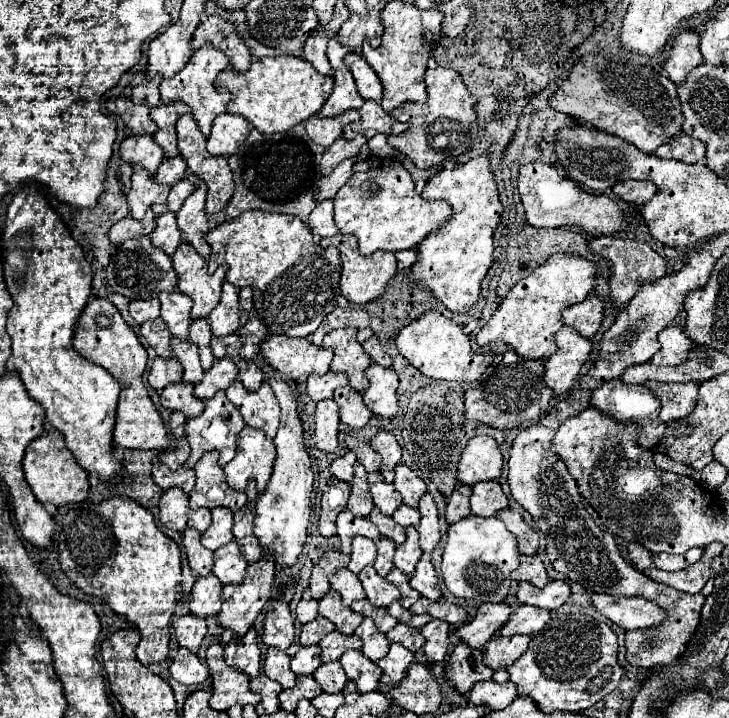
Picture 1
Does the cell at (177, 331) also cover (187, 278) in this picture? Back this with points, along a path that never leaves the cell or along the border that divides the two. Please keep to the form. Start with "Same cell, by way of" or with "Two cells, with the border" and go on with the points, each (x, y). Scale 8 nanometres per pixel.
Two cells, with the border (177, 290), (180, 290), (181, 294), (187, 295), (190, 299), (192, 299), (193, 307), (191, 310), (191, 318), (193, 320)

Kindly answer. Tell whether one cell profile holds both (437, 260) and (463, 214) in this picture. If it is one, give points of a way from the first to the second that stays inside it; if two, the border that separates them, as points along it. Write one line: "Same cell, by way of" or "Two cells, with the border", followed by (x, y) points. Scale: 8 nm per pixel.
Same cell, by way of (451, 240)

